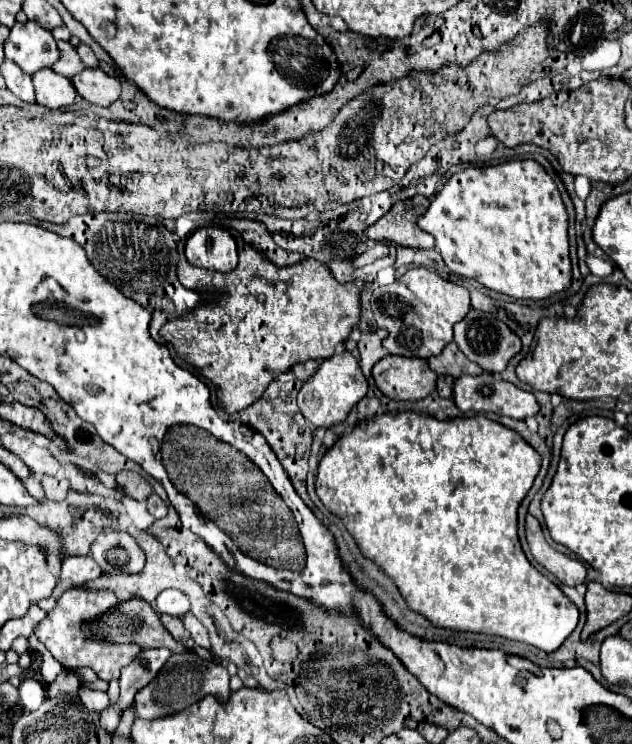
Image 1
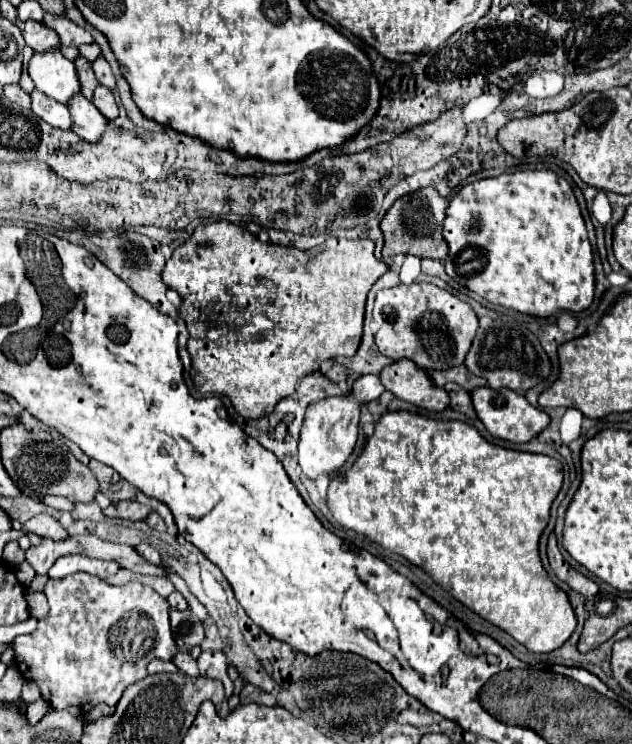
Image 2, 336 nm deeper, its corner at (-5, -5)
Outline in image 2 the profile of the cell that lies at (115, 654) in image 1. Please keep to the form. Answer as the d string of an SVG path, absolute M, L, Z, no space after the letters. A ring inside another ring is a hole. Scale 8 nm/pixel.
M74 573L64 579L48 579L44 595L50 605L48 615L38 621L36 631L16 637L12 647L14 647L14 661L22 677L34 681L40 687L42 697L56 711L68 707L86 709L98 703L114 707L128 685L148 675L146 671L148 661L152 659L172 661L172 657L178 653L168 621L168 609L170 609L168 601L142 583L130 581L126 585L114 587L94 575Z

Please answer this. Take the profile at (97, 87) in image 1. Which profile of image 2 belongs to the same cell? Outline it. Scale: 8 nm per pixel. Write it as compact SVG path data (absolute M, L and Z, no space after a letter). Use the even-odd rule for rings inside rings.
M100 85L100 87L94 91L92 103L98 107L98 111L100 111L108 121L112 121L112 119L118 117L118 105L116 105L114 93L112 93L110 89L106 89L106 87Z

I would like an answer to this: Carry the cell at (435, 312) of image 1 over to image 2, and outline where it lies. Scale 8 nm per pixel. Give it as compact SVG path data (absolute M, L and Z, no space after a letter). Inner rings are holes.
M432 283L398 285L378 291L374 303L374 321L378 325L374 341L382 355L394 361L406 357L426 371L442 371L464 363L478 329L474 309L466 301Z

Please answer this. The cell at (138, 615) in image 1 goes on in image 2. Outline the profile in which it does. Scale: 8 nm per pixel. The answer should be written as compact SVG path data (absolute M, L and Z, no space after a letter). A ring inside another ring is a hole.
M178 651L172 663L176 663L176 667L178 667L180 671L184 671L186 675L190 675L190 677L196 677L196 675L200 675L200 673L198 673L196 659L194 659L190 653L180 653L180 651Z

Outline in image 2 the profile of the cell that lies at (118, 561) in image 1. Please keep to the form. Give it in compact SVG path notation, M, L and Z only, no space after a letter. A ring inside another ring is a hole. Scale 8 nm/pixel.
M142 543L142 545L138 545L138 547L136 547L136 551L138 551L138 553L140 553L140 555L144 557L144 559L148 559L148 561L152 561L154 565L156 565L156 563L162 563L162 561L160 561L160 555L158 555L158 551L156 551L154 547L150 547L150 545L146 545L146 543Z

